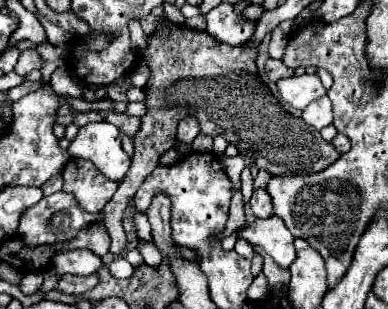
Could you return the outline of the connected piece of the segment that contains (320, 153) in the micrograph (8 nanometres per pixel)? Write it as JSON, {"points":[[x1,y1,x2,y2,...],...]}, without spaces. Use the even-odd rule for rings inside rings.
{"points":[[159,22,145,52,145,62,151,70,145,86,147,114,141,118,141,126,133,136,135,154,131,168,119,182,111,202,103,208,113,254,121,254,125,248,125,232,121,226,125,208,131,204,137,188,159,164,159,156,173,148,177,124,187,116,197,118,203,136,215,138,223,134,229,144,237,146,241,154,251,156,259,168,273,176,317,174,341,156,313,126,307,126,301,118,285,112,271,96,269,88,257,74,255,48,233,48,217,42,207,32,177,24,171,24,169,36,163,38,159,34,161,26,163,22]]}

